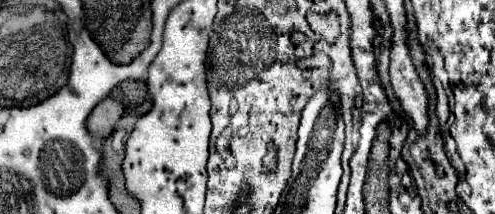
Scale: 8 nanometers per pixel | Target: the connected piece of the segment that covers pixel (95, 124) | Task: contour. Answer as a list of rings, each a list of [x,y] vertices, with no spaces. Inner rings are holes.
[[[114,98],[100,100],[100,104],[96,104],[96,108],[92,110],[92,114],[86,120],[88,132],[94,136],[108,138],[114,130],[114,124],[122,118],[122,114],[124,114],[124,104],[116,102]]]

